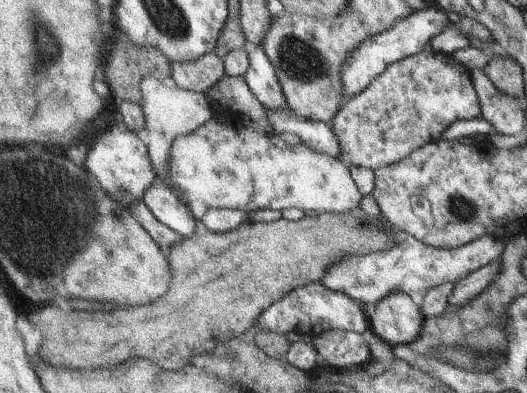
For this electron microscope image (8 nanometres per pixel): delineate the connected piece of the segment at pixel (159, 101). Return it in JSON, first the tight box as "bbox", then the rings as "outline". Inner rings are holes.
{"bbox":[140,75,213,183],"outline":[[[149,75],[142,82],[142,110],[145,116],[145,129],[140,134],[140,138],[147,144],[151,162],[160,183],[165,180],[165,174],[169,174],[169,156],[173,140],[185,134],[195,135],[200,125],[212,120],[213,114],[207,102],[207,96],[203,92],[181,89],[181,86],[173,78],[159,80],[155,76]]]}

